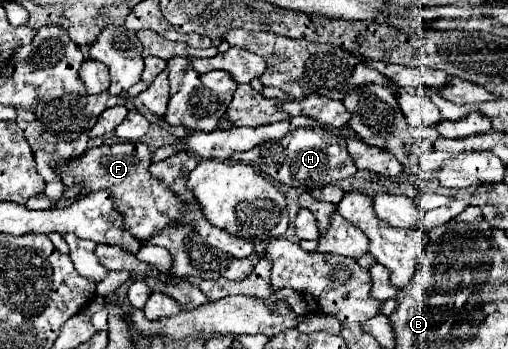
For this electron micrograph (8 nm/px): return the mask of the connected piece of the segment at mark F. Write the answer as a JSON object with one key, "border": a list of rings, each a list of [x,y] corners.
{"border":[[[116,142],[116,144],[102,144],[96,148],[88,148],[82,156],[74,158],[74,160],[66,160],[66,164],[54,164],[54,170],[58,174],[62,174],[62,184],[66,186],[80,186],[80,194],[76,200],[80,200],[82,196],[90,194],[90,192],[98,192],[98,190],[108,190],[112,194],[114,200],[114,208],[120,212],[120,216],[124,218],[124,228],[144,240],[150,238],[152,234],[160,232],[166,224],[180,220],[184,224],[194,224],[196,232],[204,238],[204,242],[208,242],[210,246],[228,252],[234,258],[246,258],[246,256],[254,256],[254,244],[246,242],[242,238],[236,238],[220,228],[214,228],[208,224],[208,220],[202,216],[202,210],[198,208],[198,204],[192,206],[192,210],[186,210],[182,200],[178,196],[174,196],[162,182],[158,182],[156,178],[152,178],[148,174],[148,166],[150,166],[150,150],[146,144],[134,144],[134,142]]]}

